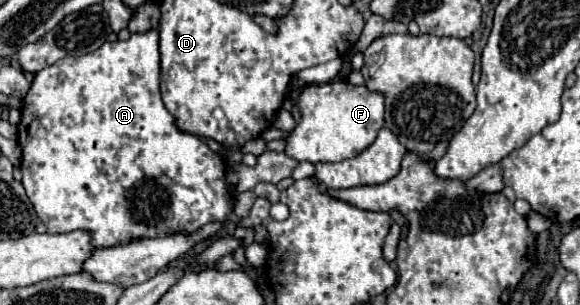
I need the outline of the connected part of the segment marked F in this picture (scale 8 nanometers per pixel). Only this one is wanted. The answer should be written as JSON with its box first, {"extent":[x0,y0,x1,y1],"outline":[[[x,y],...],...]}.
{"extent":[285,81,383,161],"outline":[[[331,81],[325,85],[309,85],[297,99],[301,119],[287,139],[285,153],[295,161],[339,161],[359,155],[363,147],[375,141],[383,123],[383,97],[367,91],[365,85],[351,85],[349,81]]]}

